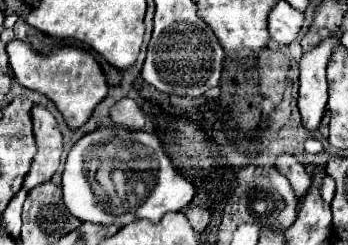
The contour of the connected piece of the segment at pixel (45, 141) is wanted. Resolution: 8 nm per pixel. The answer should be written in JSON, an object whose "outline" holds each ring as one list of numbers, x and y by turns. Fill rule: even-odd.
{"outline":[[34,107,32,125,34,125,38,153,36,153,36,161,32,163,32,169,28,171,28,177,24,181,24,189,28,189,28,191,40,183,46,183,52,179,52,175,58,171,60,155,62,155,62,133,58,129,54,115,44,107]]}

